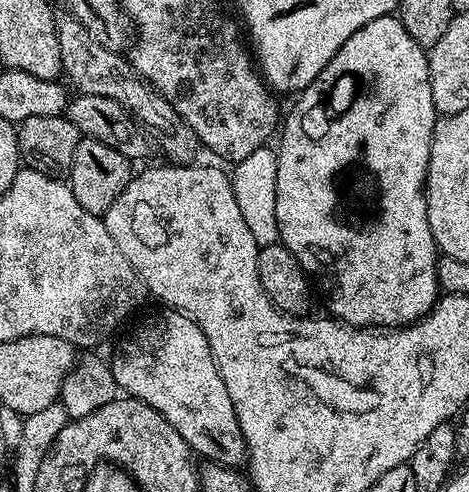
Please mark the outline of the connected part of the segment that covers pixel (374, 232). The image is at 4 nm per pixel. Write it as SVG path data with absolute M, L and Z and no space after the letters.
M396 17L377 19L364 29L356 29L344 45L324 65L324 69L297 96L290 116L285 116L280 127L282 144L277 144L276 154L276 221L278 222L278 238L300 261L307 276L316 280L316 287L322 290L326 298L326 307L331 316L339 323L351 323L353 327L373 327L375 329L389 329L391 327L406 327L417 319L423 319L429 311L433 311L434 304L440 298L438 285L438 244L432 237L432 229L428 225L426 212L426 170L430 160L430 146L432 133L436 122L436 112L432 101L432 85L430 84L430 61L427 48L416 41L412 41L412 33L404 29L404 25Z

